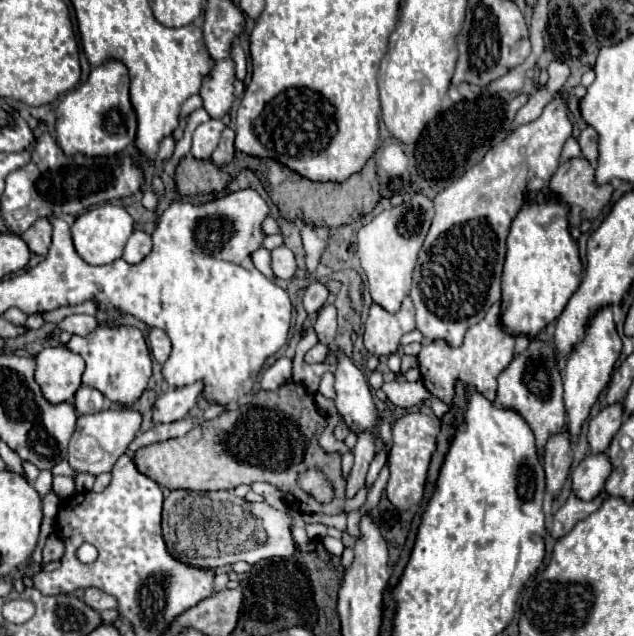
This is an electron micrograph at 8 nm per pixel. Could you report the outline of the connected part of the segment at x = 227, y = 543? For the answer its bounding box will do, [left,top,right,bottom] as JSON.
[162,490,296,570]

